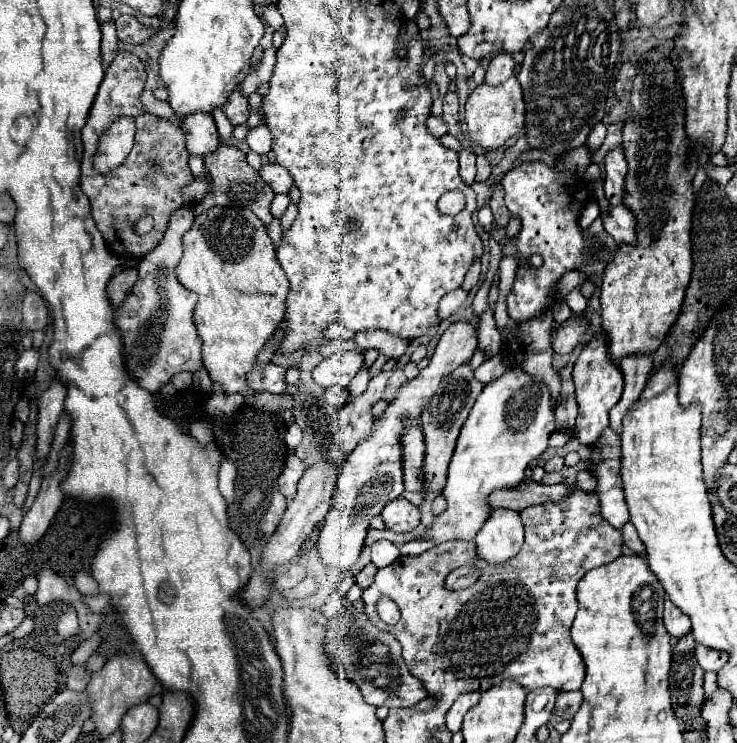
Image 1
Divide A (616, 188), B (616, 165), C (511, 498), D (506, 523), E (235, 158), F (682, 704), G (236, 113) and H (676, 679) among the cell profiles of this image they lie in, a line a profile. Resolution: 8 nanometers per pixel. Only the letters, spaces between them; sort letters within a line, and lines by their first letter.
A B
C
D
E
F H
G

